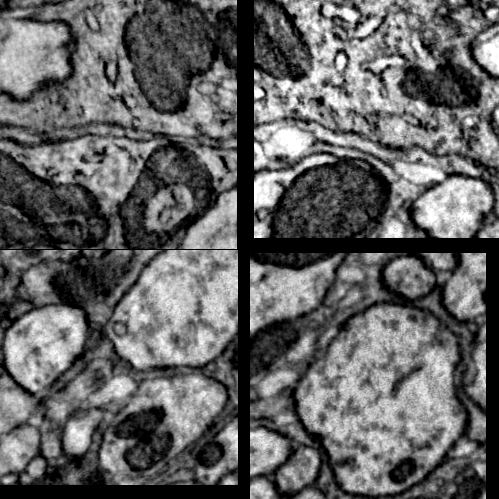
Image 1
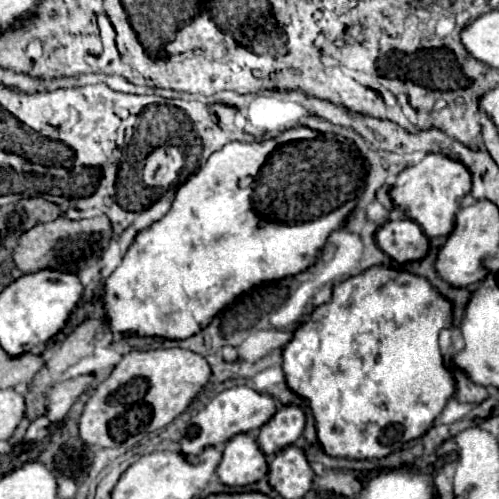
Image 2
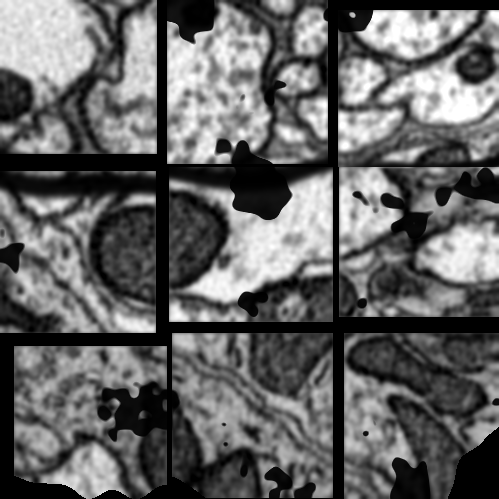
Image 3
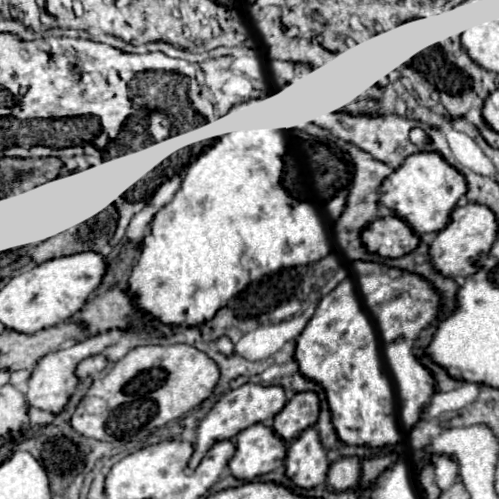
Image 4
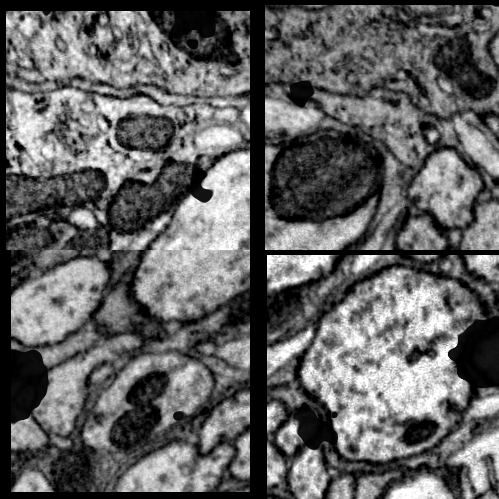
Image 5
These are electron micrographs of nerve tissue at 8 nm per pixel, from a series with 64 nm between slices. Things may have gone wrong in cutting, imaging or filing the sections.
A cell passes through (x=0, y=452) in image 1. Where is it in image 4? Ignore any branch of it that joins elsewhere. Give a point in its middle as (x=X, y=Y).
(x=6, y=412)

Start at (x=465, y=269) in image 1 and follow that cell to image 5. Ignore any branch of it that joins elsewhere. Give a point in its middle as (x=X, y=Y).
(x=489, y=245)

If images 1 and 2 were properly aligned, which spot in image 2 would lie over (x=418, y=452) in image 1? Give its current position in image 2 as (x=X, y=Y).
(x=397, y=421)

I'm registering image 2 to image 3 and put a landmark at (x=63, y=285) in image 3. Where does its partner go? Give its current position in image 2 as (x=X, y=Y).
(x=382, y=111)

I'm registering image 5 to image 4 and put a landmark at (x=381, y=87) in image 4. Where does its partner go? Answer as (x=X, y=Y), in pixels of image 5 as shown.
(x=396, y=92)

